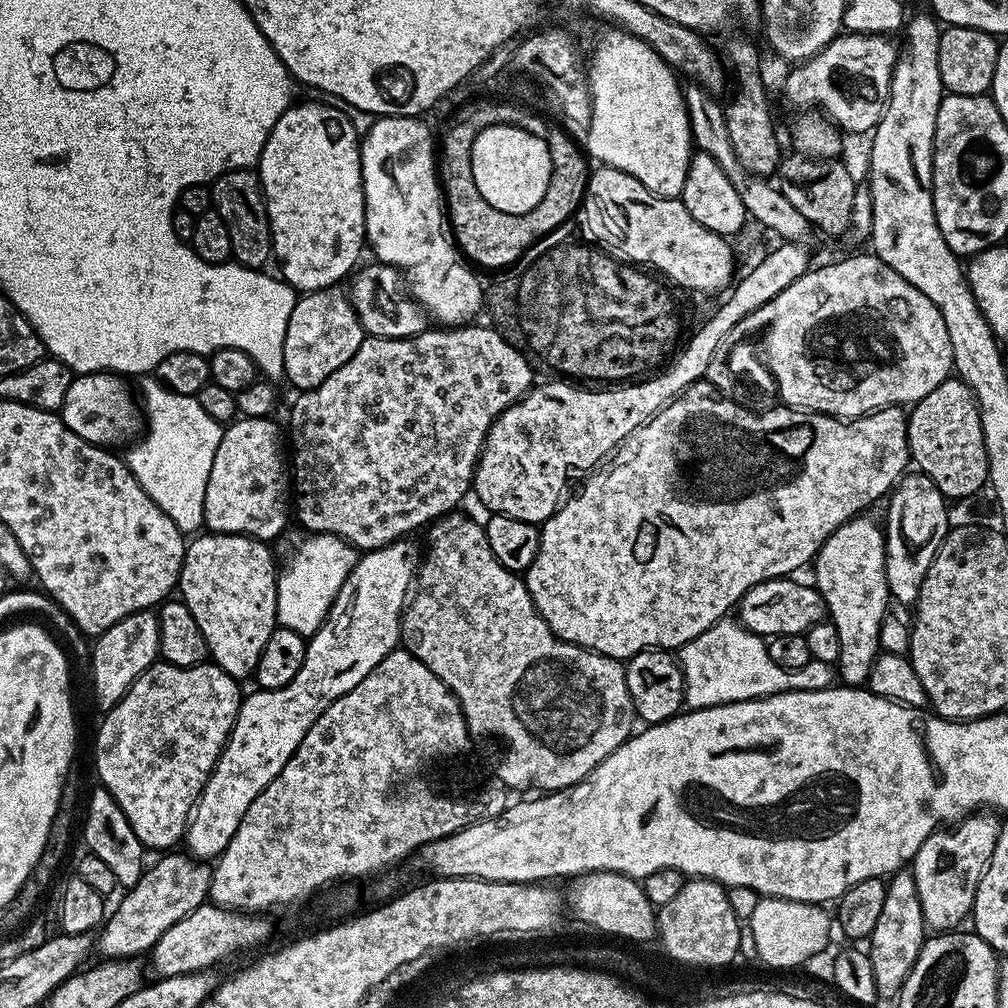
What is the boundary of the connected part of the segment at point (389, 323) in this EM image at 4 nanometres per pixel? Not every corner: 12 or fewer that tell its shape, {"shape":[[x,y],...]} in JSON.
{"shape":[[371,263],[351,277],[365,333],[406,338],[426,313],[402,273]]}

